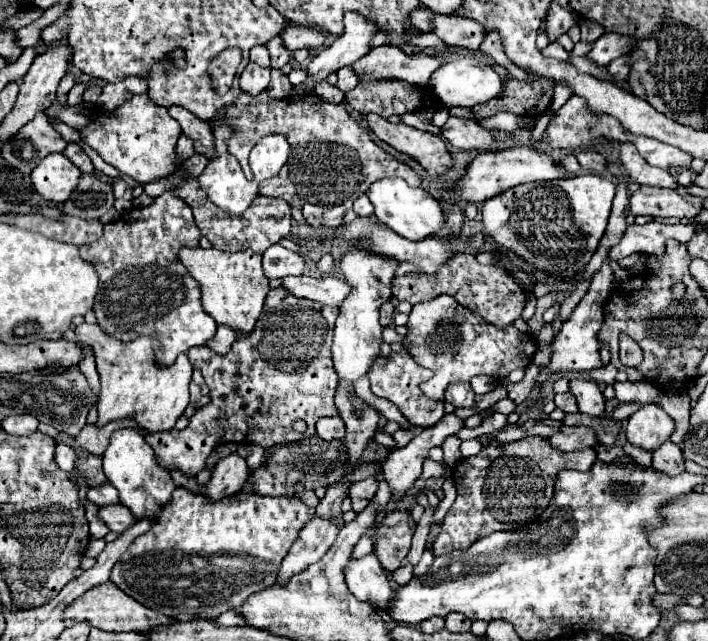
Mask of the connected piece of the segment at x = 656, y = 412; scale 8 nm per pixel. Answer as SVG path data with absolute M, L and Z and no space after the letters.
M658 403L642 405L630 415L626 425L628 441L648 451L660 447L672 435L672 431L674 419Z

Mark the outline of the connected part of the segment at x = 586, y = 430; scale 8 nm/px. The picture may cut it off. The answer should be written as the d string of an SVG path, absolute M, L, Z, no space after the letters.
M562 427L558 433L550 435L550 443L562 451L578 451L584 447L596 447L598 437L592 427Z

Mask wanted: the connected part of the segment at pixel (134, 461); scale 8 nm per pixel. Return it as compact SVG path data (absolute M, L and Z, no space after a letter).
M116 429L110 435L110 443L102 455L104 459L104 473L108 481L118 489L120 503L126 505L134 517L158 517L160 509L170 501L174 483L170 473L156 463L154 451L144 441L144 435L138 429Z

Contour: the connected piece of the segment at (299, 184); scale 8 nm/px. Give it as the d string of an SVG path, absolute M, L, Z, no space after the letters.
M264 89L258 95L242 93L238 101L226 109L226 113L232 117L226 123L232 123L236 131L228 141L228 151L240 161L248 179L254 179L248 165L248 153L258 143L258 139L266 133L282 133L288 137L292 161L288 161L276 177L260 181L258 191L266 197L286 199L290 207L302 209L304 219L312 227L340 227L342 215L352 207L354 199L368 191L370 183L376 179L400 177L410 187L422 185L422 179L416 175L416 171L378 147L368 137L368 129L360 127L348 115L342 103L328 103L314 93L302 97L272 99L268 89Z

